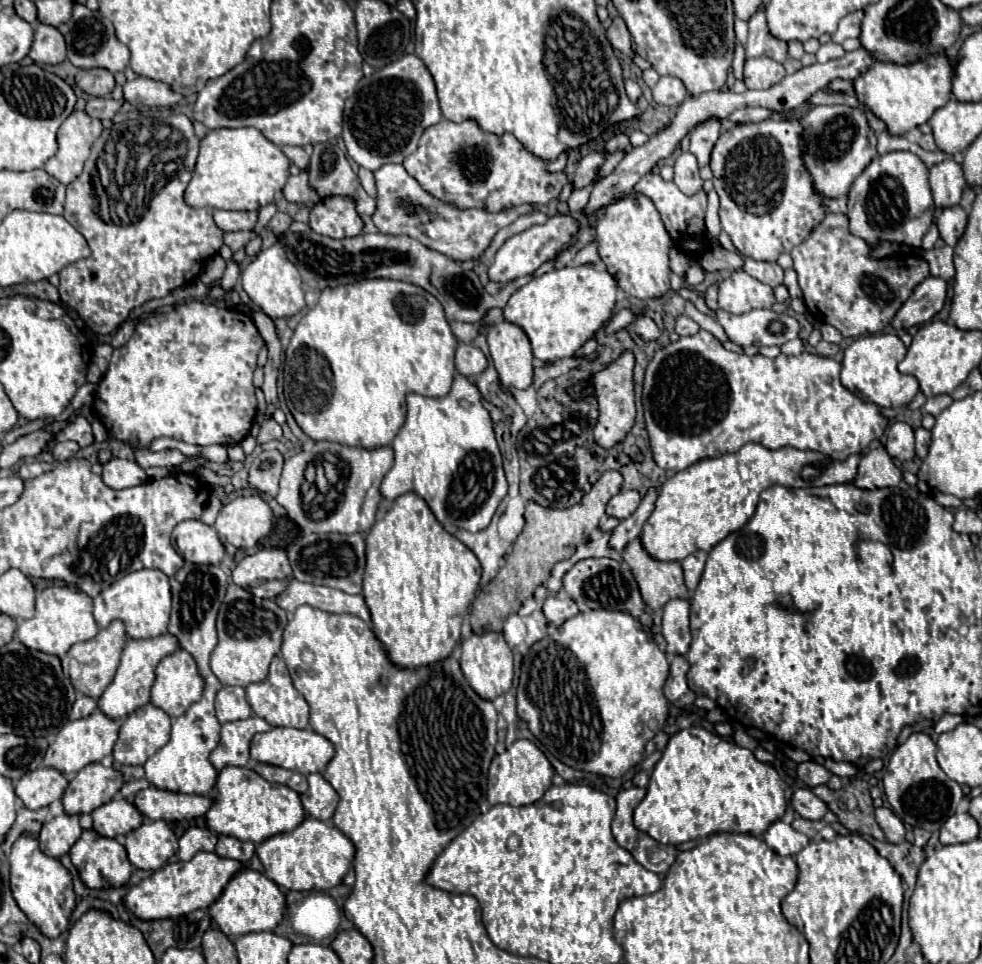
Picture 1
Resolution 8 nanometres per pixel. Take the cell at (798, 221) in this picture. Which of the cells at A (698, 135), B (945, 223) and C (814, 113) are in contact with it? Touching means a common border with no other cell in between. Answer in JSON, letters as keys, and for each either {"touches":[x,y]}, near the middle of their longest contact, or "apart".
{"A":{"touches":[713,146]},"B":"apart","C":{"touches":[802,162]}}

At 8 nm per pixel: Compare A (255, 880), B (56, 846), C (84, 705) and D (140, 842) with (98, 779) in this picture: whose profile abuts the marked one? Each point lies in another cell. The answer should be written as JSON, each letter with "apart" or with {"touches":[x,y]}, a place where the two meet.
{"A":"apart","B":{"touches":[71,814]},"C":"apart","D":"apart"}

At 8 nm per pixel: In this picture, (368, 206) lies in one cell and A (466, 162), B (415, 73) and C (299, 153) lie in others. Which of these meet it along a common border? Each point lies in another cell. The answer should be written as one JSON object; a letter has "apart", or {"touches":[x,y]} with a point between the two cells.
{"A":"apart","B":{"touches":[348,157]},"C":{"touches":[310,158]}}

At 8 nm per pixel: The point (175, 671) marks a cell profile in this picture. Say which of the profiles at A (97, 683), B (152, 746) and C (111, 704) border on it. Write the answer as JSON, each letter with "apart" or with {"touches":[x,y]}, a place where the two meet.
{"A":"apart","B":{"touches":[161,709]},"C":{"touches":[154,672]}}

